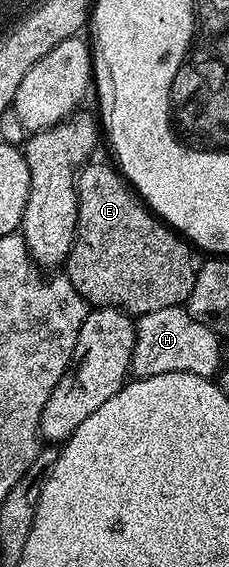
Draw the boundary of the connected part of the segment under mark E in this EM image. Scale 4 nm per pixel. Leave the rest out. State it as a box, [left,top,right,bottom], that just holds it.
[63,160,197,316]

